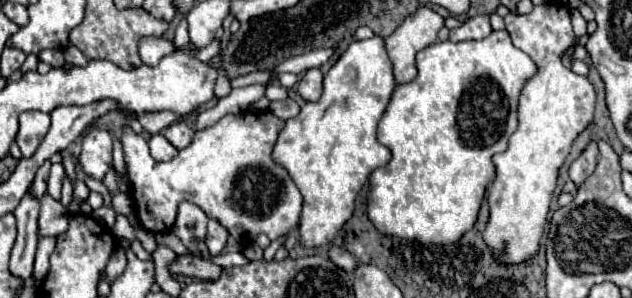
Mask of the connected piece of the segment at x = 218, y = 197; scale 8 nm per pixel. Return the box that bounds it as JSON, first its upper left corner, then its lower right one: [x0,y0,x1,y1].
[122,111,302,245]

